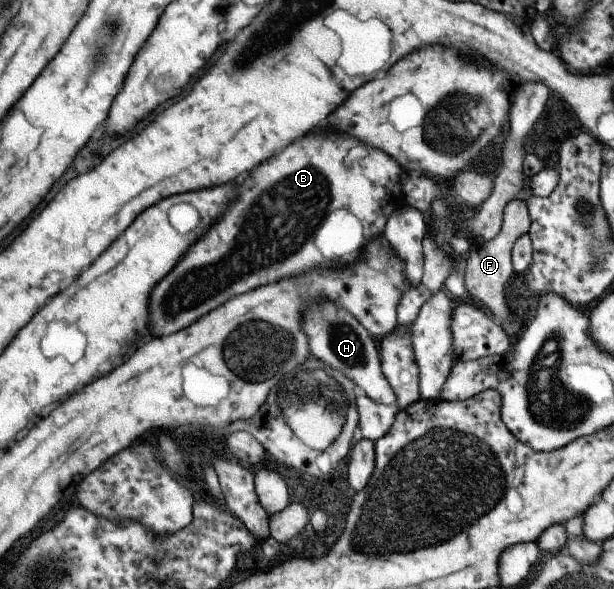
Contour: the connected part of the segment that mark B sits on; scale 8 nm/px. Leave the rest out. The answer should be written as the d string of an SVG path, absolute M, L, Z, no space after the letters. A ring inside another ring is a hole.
M306 135L296 139L290 147L272 155L270 161L260 163L250 171L240 183L236 193L238 199L230 203L220 221L216 221L186 251L166 279L158 281L158 287L154 287L154 293L150 295L152 331L158 335L180 331L230 297L284 277L294 277L320 267L340 269L354 265L359 254L367 254L375 246L388 216L397 213L404 203L398 197L401 195L399 175L402 172L402 167L390 155L344 135ZM330 207L350 211L360 221L363 234L362 247L336 261L322 259L310 241L312 231L318 228L320 219L330 212Z

